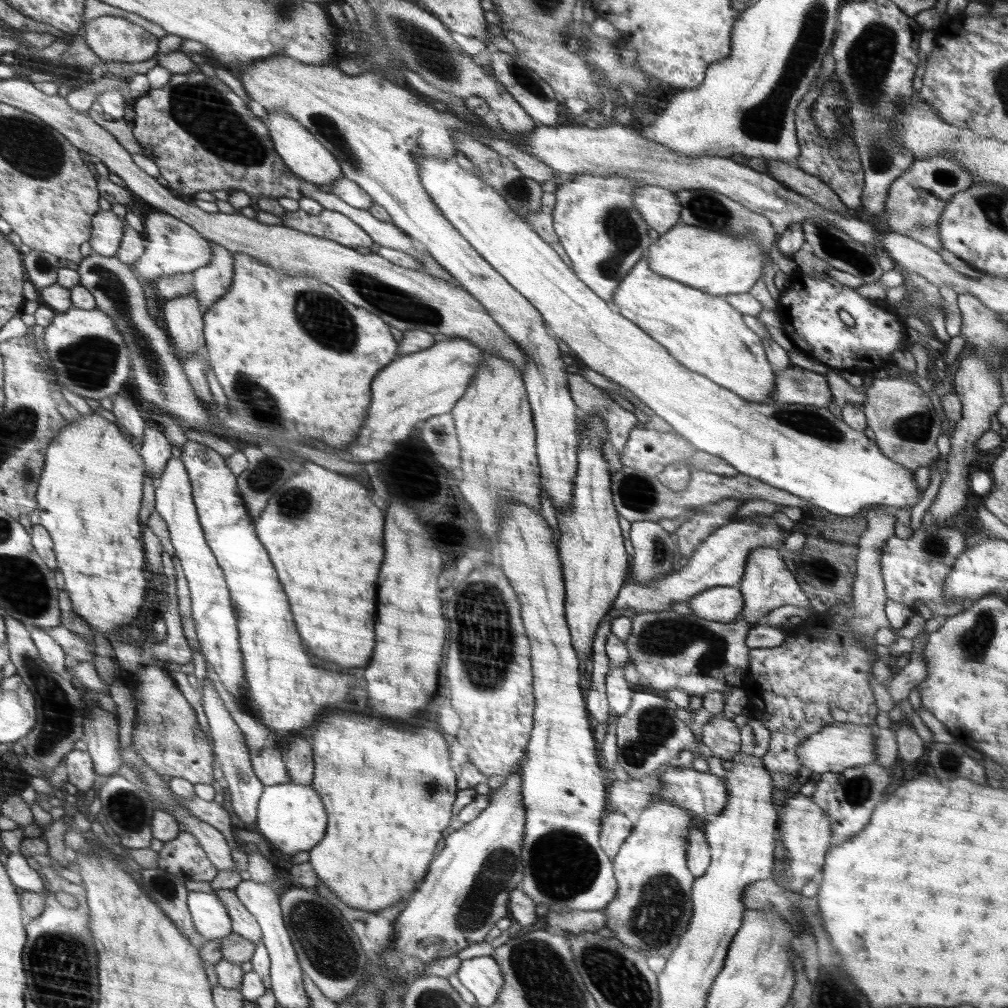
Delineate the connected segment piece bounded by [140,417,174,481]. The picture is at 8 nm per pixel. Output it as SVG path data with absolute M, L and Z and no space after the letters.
M151 417L148 418L149 425L140 451L145 460L147 474L158 481L166 472L166 468L168 468L168 464L170 464L170 460L174 456L174 448L170 444L170 440L166 438L164 430L159 425L152 423Z

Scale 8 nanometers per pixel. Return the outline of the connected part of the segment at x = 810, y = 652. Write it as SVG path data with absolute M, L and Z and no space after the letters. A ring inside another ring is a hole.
M816 614L805 619L804 623L802 634L788 637L784 644L750 650L750 668L743 681L743 687L749 696L747 712L765 724L771 734L769 747L761 759L765 760L766 768L773 775L774 788L781 791L786 788L793 795L797 793L797 787L801 783L798 777L802 767L797 755L799 744L834 723L872 725L878 714L876 700L868 682L874 666L872 658L876 652L872 652L872 648L876 646L876 641L872 642L872 639L851 631L848 625L836 624L828 614Z

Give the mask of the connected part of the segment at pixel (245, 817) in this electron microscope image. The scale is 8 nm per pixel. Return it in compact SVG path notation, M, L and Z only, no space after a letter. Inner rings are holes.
M206 677L202 699L210 724L210 737L216 748L217 760L221 762L225 778L229 782L228 789L232 795L232 804L235 807L236 815L250 829L256 823L258 801L260 801L265 786L254 774L251 765L252 757L249 755L249 748L247 747L243 728L236 722L227 704L223 701L221 694L216 691L214 683L208 677Z

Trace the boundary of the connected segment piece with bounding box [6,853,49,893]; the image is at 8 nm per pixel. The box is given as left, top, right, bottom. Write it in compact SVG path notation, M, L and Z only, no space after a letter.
M10 853L6 861L6 869L9 870L10 877L18 888L40 893L49 891L46 880L40 876L41 872L30 866L30 860L26 855Z

